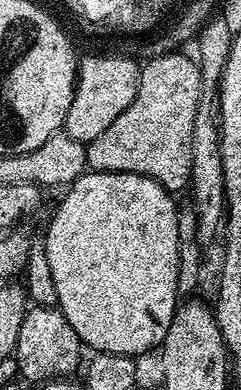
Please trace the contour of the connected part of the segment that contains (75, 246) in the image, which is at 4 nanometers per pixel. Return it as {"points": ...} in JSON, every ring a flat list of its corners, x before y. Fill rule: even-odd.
{"points":[[83,172,82,177,74,181,61,193,62,201,46,228,46,241,44,247,48,254,48,267,52,270,52,282,56,282,56,298,58,311,68,318,72,330,76,330,79,340,87,349,94,352,107,352,108,354,124,354,142,358,145,352,150,352,159,347,168,334,168,326,172,326,174,311,178,309,180,297,178,294,178,209,174,204,175,197,167,192,152,178,132,174,131,172]]}

